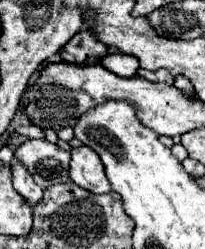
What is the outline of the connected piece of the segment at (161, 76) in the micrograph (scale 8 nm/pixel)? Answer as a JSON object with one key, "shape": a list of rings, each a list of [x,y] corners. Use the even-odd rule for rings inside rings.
{"shape":[[[138,70],[138,76],[144,76],[148,78],[150,82],[166,82],[166,84],[172,84],[172,76],[164,70],[156,70],[156,72],[148,72],[148,70]]]}

